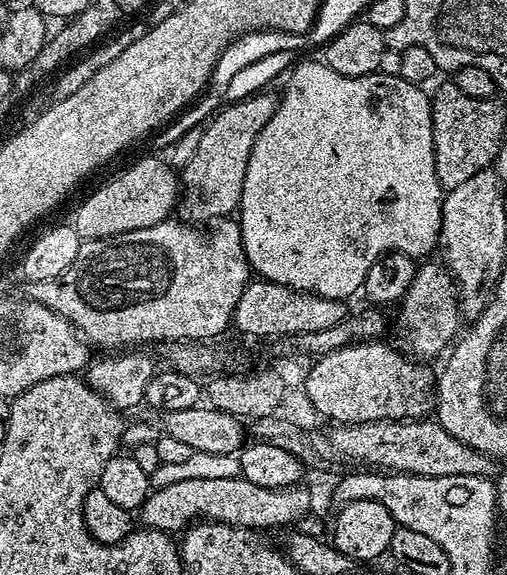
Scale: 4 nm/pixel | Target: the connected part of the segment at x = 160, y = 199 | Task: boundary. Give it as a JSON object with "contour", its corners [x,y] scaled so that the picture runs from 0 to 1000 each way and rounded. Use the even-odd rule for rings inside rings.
{"contour":[[[314,273],[284,275],[197,323],[150,365],[146,391],[160,416],[207,414],[219,407],[296,397],[325,384],[351,351],[351,303]]]}

